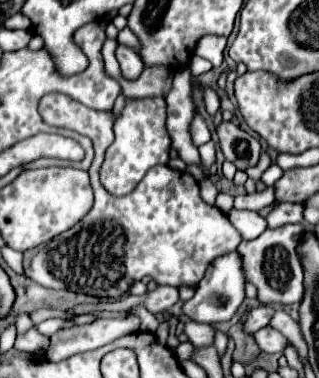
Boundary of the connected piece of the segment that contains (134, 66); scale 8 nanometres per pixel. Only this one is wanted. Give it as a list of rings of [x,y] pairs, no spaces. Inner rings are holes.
[[[118,42],[118,48],[116,48],[116,60],[118,60],[120,68],[122,68],[122,74],[124,74],[126,78],[130,78],[130,80],[138,78],[140,72],[144,70],[142,60],[138,58],[138,54],[136,54],[130,46],[124,46],[124,44],[120,44],[120,42]]]

